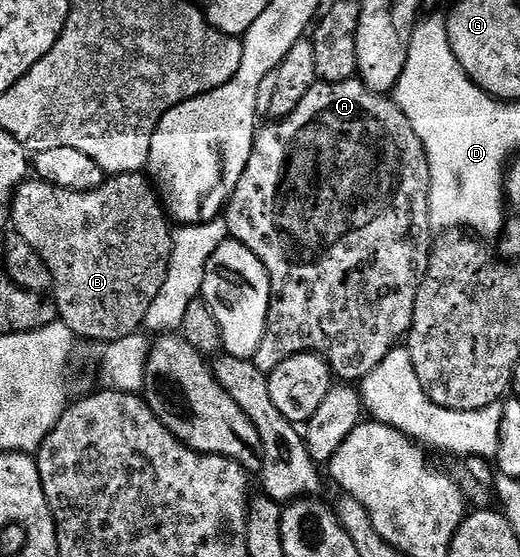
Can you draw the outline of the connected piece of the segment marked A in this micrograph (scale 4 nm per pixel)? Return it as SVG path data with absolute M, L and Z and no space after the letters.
M359 79L342 83L317 80L316 85L306 91L302 103L298 103L286 119L272 121L257 132L250 151L250 163L246 163L246 171L242 171L242 179L238 179L228 199L226 220L229 238L250 247L250 251L258 255L262 267L266 267L272 288L266 331L262 335L262 343L258 343L258 351L250 359L258 371L273 373L278 363L286 363L286 359L294 355L316 353L324 358L341 382L360 383L370 376L378 363L382 363L382 359L386 359L386 355L390 355L392 349L405 340L408 330L412 328L420 280L424 278L432 257L434 230L430 223L430 163L426 147L422 147L422 139L418 139L414 127L410 127L410 119L406 119L391 96L366 88Z

